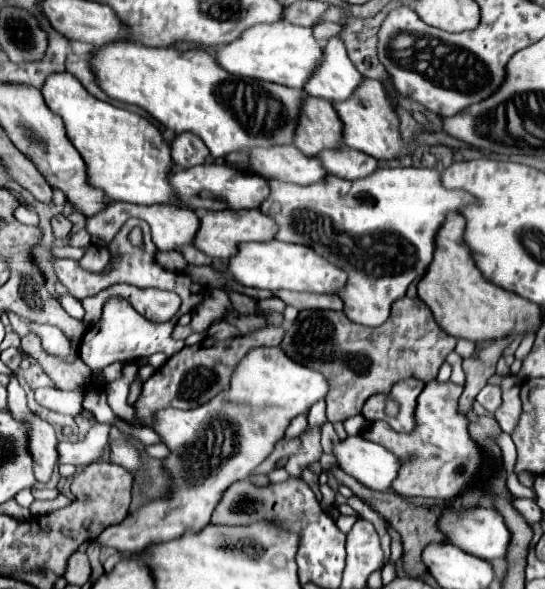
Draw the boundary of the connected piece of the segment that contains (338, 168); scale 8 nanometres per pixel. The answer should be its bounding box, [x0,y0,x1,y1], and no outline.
[320,148,378,180]

